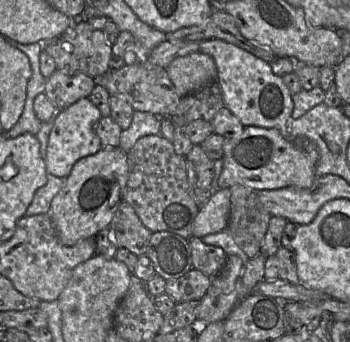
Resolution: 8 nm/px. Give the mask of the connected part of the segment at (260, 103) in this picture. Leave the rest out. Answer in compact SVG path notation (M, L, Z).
M220 39L200 41L199 52L211 56L216 64L224 107L246 126L278 129L285 137L291 136L293 94L282 77L276 75L270 64L251 53Z

